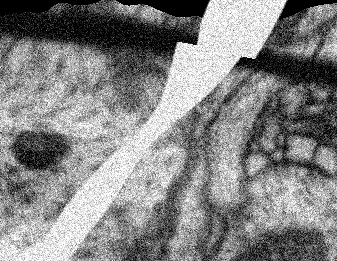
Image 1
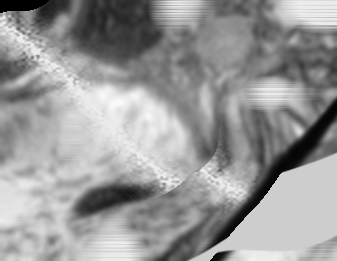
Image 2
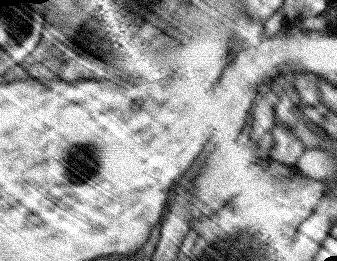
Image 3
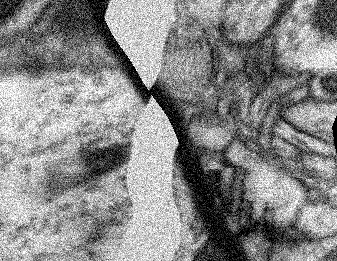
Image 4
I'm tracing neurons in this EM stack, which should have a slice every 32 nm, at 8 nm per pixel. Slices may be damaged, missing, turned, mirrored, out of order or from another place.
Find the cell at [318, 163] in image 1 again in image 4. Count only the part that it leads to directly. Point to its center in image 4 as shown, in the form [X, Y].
[321, 222]

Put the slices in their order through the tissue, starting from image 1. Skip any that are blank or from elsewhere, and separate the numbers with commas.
1, 3, 2, 4

